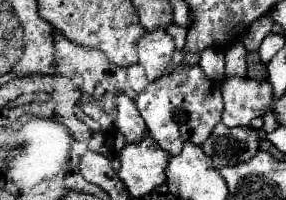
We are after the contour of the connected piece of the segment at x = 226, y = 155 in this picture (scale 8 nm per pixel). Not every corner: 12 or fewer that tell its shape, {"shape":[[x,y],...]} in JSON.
{"shape":[[219,123],[201,145],[215,167],[249,161],[261,137]]}

